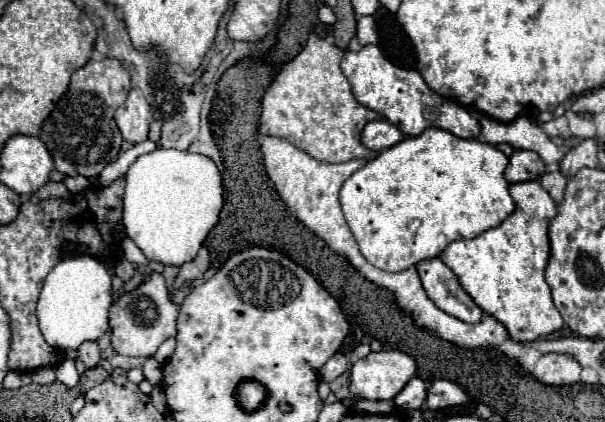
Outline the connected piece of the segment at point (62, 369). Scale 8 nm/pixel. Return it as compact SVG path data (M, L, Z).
M65 359L63 363L57 365L57 379L59 379L61 383L65 383L69 389L77 385L79 373L77 373L77 369L75 369L75 361L73 361L73 359Z

